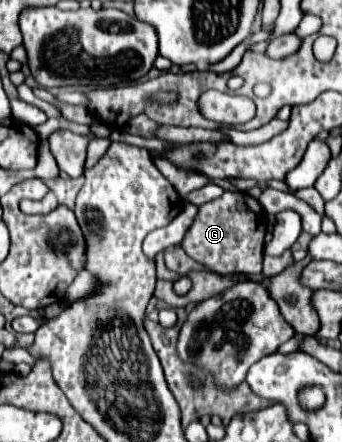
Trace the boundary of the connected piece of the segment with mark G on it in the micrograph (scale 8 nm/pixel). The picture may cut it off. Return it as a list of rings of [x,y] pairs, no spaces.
[[[224,192],[224,196],[200,206],[198,216],[182,240],[182,248],[204,268],[228,276],[246,274],[258,276],[262,272],[262,248],[266,234],[266,214],[256,198],[246,192]]]

